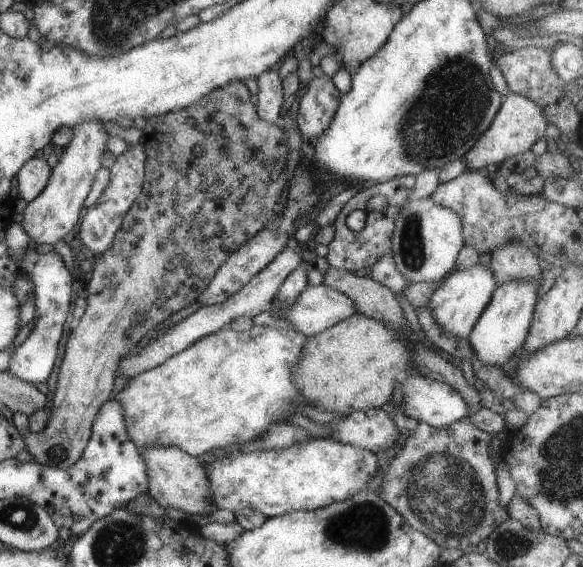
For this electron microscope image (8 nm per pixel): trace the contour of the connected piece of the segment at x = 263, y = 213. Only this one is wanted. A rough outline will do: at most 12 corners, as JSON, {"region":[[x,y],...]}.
{"region":[[233,80],[147,119],[35,464],[81,457],[118,361],[264,228],[288,143]]}

